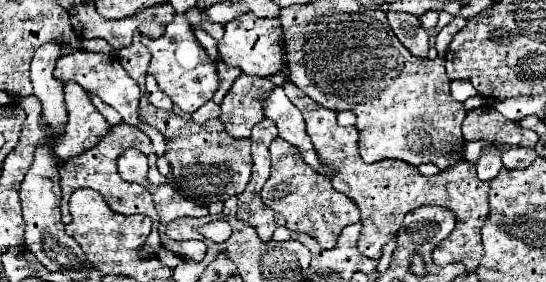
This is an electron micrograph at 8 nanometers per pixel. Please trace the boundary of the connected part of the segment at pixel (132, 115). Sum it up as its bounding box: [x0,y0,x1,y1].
[54,51,140,125]

